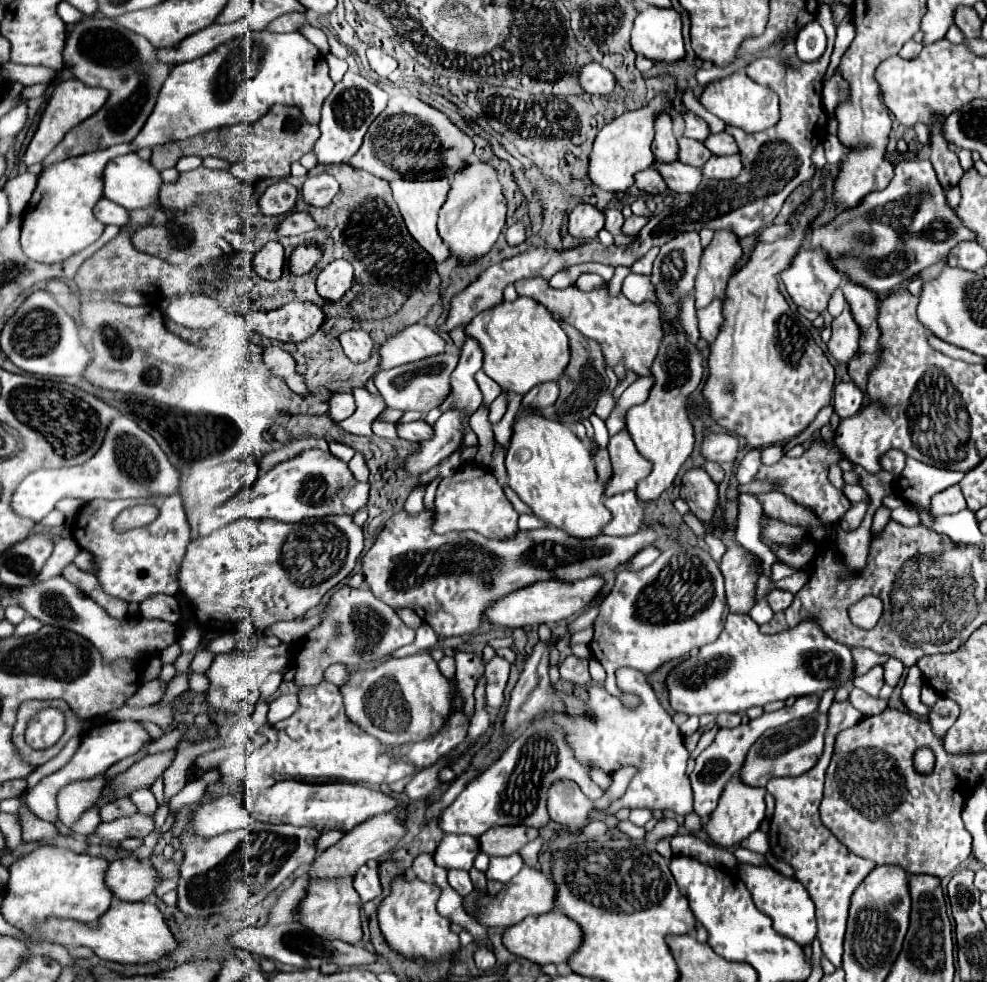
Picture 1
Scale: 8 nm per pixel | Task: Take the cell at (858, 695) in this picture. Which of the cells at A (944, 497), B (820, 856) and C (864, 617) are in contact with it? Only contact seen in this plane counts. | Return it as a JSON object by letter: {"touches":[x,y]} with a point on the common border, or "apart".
{"A":"apart","B":{"touches":[856,707]},"C":"apart"}

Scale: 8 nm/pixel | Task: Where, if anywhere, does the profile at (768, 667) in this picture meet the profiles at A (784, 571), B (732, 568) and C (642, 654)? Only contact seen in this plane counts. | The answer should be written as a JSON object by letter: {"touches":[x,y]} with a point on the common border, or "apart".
{"A":"apart","B":{"touches":[737,613]},"C":{"touches":[719,633]}}

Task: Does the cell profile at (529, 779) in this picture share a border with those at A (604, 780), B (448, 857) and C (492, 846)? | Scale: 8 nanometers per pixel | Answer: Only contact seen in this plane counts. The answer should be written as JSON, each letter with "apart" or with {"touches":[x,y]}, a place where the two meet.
{"A":{"touches":[594,781]},"B":{"touches":[463,833]},"C":{"touches":[509,824]}}

